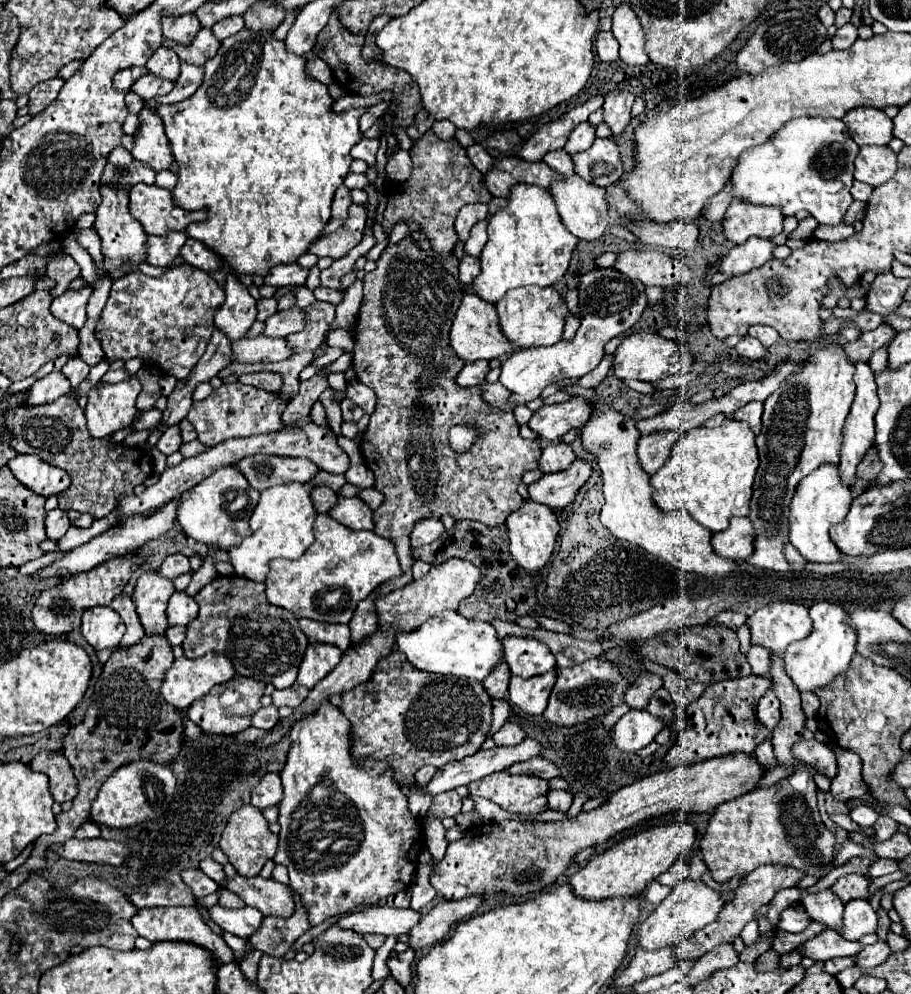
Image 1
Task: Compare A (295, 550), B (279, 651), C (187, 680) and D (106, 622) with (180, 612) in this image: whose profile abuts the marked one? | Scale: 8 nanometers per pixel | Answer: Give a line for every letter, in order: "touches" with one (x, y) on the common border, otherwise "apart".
A: apart
B: touches (197, 614)
C: apart
D: apart

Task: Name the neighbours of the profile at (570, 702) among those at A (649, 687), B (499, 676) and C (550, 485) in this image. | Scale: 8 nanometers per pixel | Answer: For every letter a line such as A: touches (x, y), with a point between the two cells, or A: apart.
A: touches (625, 691)
B: apart
C: apart

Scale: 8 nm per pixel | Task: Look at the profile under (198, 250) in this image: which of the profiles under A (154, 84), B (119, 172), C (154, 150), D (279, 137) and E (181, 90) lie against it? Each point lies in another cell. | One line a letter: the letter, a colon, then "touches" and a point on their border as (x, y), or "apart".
A: apart
B: apart
C: apart
D: touches (208, 248)
E: apart

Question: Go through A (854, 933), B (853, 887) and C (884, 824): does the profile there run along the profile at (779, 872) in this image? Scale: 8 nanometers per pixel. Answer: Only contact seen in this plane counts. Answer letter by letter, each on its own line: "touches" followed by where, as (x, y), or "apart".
A: apart
B: apart
C: apart

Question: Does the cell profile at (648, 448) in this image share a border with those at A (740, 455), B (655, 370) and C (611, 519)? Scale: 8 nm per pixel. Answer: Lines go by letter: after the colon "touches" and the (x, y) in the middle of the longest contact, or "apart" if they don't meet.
A: touches (668, 454)
B: apart
C: touches (638, 459)

